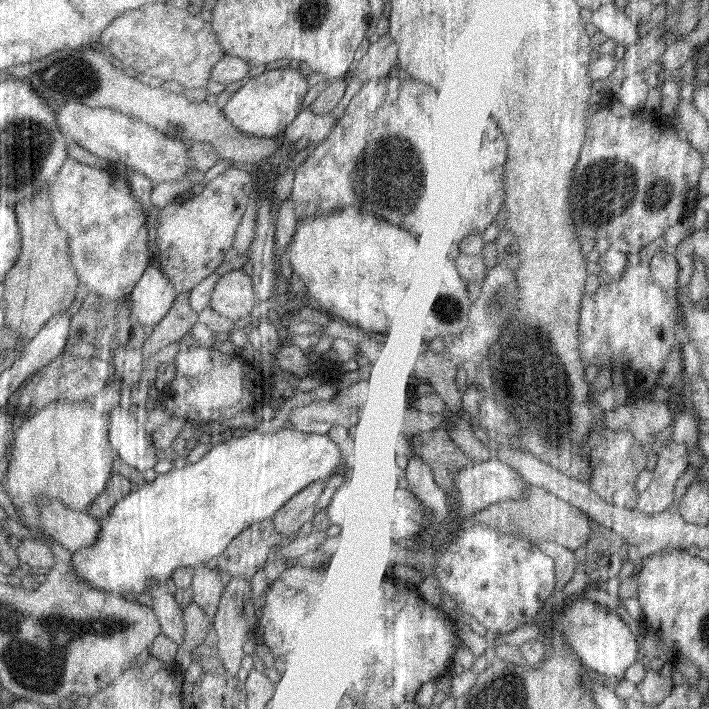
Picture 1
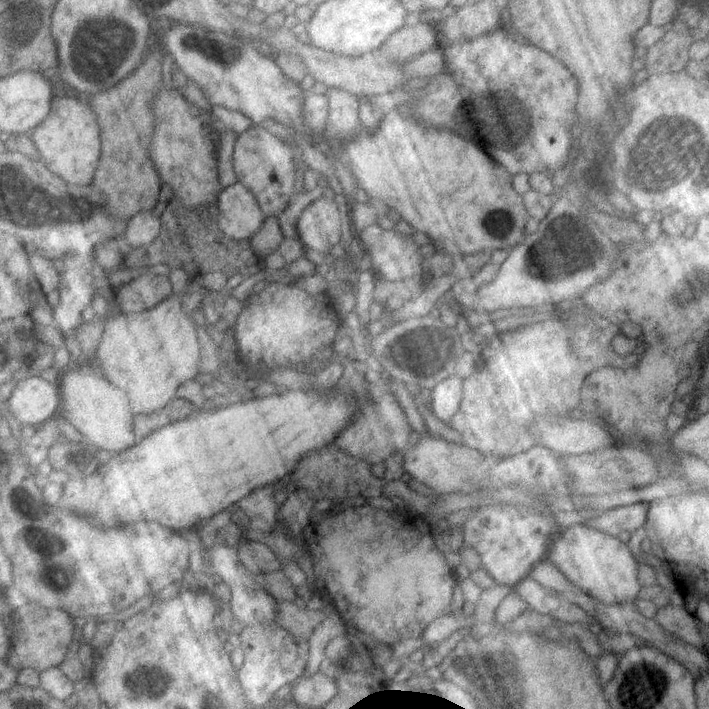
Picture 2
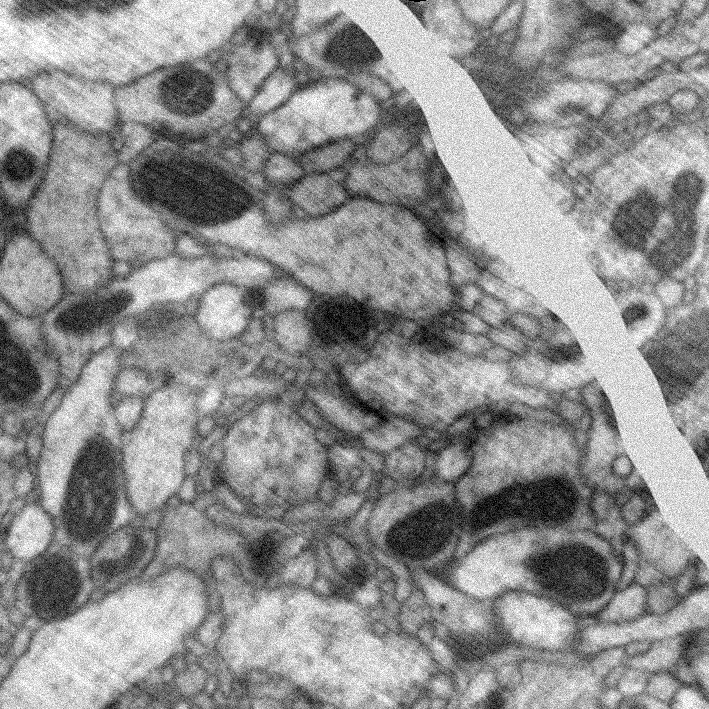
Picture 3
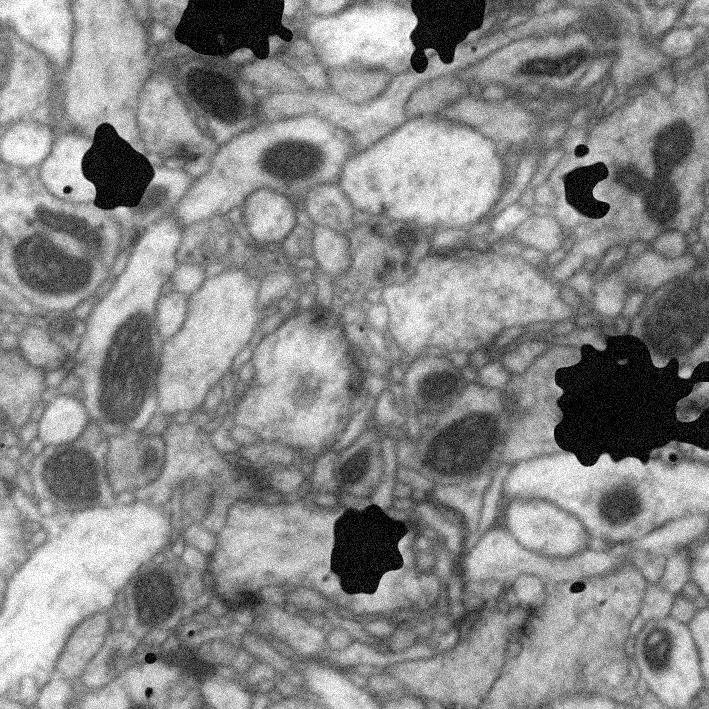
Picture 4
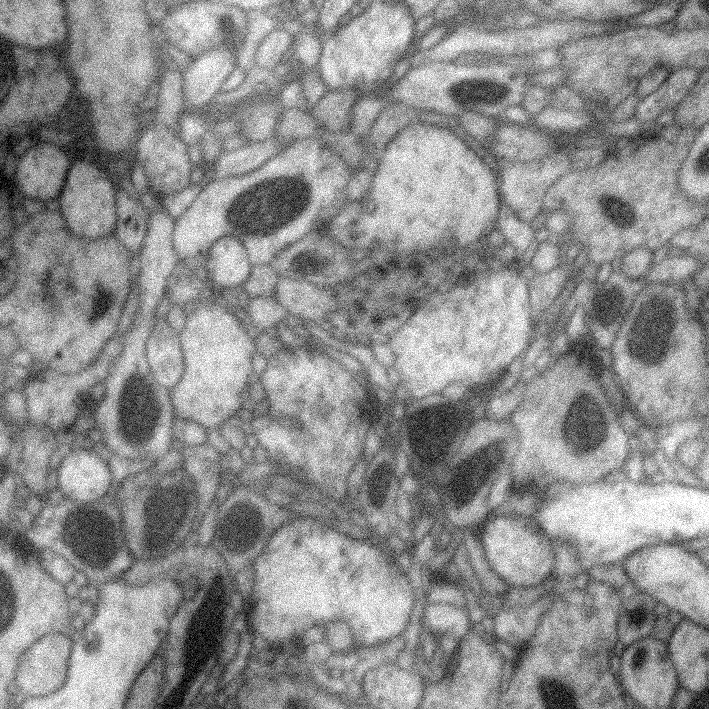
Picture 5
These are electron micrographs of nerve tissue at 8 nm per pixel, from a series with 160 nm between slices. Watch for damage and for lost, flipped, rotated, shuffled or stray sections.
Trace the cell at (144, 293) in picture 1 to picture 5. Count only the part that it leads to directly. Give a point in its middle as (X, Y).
(227, 263)

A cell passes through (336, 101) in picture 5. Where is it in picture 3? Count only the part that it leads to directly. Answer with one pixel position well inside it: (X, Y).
(313, 161)

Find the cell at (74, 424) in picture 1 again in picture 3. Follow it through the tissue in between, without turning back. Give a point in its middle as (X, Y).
(153, 455)

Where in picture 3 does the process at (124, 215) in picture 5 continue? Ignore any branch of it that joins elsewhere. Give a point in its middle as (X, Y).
(79, 327)

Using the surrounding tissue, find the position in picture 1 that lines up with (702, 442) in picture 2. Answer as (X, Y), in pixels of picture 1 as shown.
(676, 498)

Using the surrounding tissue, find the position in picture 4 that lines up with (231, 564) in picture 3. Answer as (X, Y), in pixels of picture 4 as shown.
(237, 487)

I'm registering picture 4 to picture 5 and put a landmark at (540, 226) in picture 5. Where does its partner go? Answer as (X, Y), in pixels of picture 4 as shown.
(550, 206)

